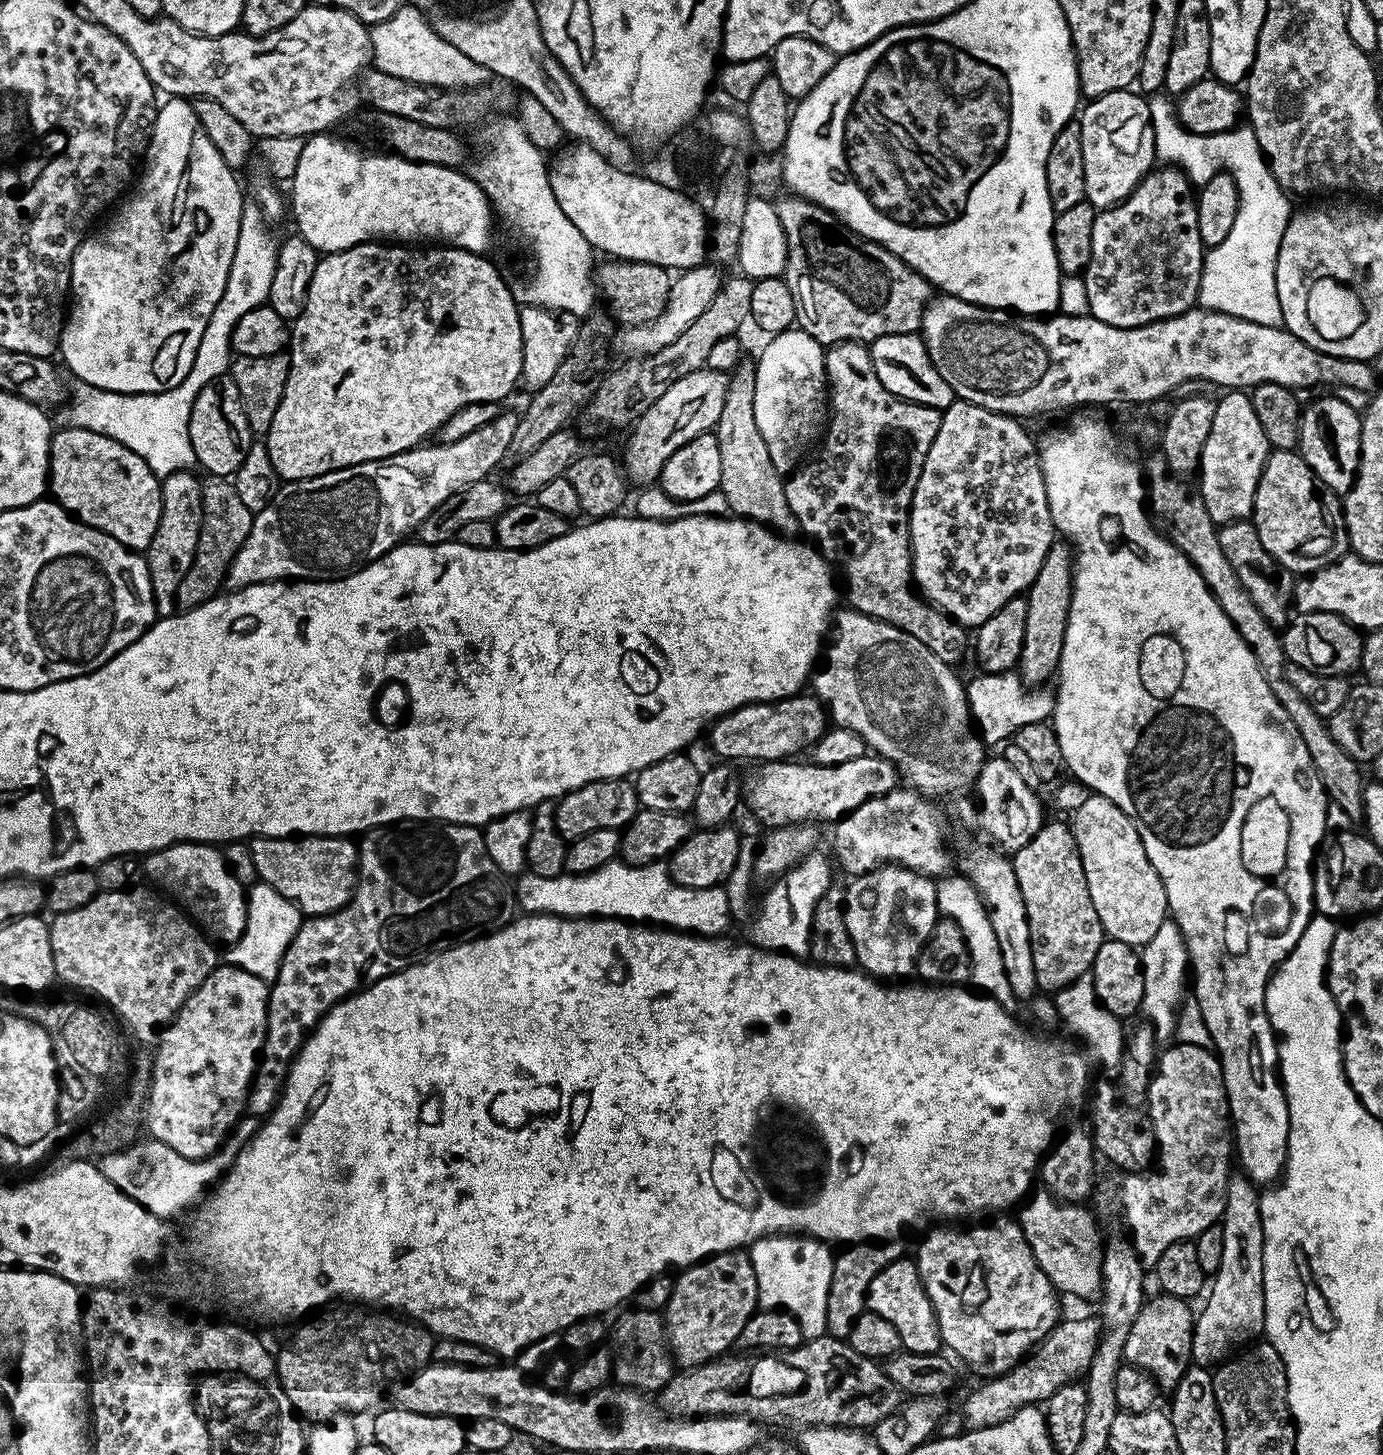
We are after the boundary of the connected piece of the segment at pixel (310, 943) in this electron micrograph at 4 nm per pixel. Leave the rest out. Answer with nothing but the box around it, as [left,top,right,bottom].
[246,820,517,1118]

